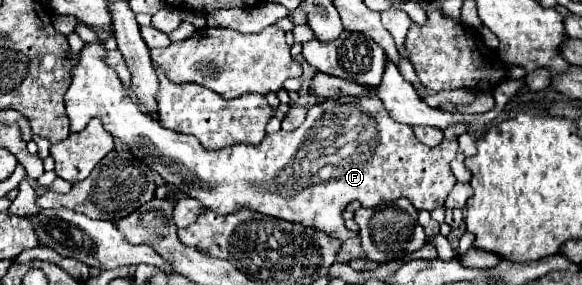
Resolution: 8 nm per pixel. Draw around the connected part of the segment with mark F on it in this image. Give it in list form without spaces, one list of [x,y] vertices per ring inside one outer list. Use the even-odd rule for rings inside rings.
[[[103,38],[97,42],[85,44],[79,52],[79,60],[73,66],[71,74],[71,86],[65,94],[65,106],[67,116],[71,120],[71,132],[79,132],[87,126],[91,118],[99,118],[107,132],[115,138],[119,138],[137,158],[147,162],[153,170],[157,170],[165,182],[181,186],[181,192],[189,194],[191,198],[203,202],[203,206],[211,208],[217,214],[231,214],[239,208],[249,208],[267,216],[283,218],[289,222],[299,222],[305,226],[317,226],[321,230],[327,230],[327,234],[339,238],[343,242],[337,260],[349,262],[353,258],[361,258],[361,242],[355,232],[349,232],[343,224],[343,210],[351,200],[359,200],[367,208],[375,208],[383,202],[391,202],[399,196],[405,196],[417,210],[435,210],[443,206],[447,194],[455,186],[455,178],[449,170],[449,162],[457,154],[457,138],[449,140],[443,138],[441,146],[425,146],[421,144],[411,126],[403,126],[395,122],[387,110],[383,108],[383,102],[375,94],[353,98],[331,98],[321,104],[309,106],[307,118],[301,128],[295,132],[279,130],[271,136],[265,136],[261,144],[249,146],[249,144],[237,144],[223,150],[207,152],[201,148],[195,136],[177,134],[171,130],[165,130],[157,120],[151,120],[141,108],[139,102],[129,96],[129,90],[119,80],[117,72],[105,62],[107,48],[103,44]]]

